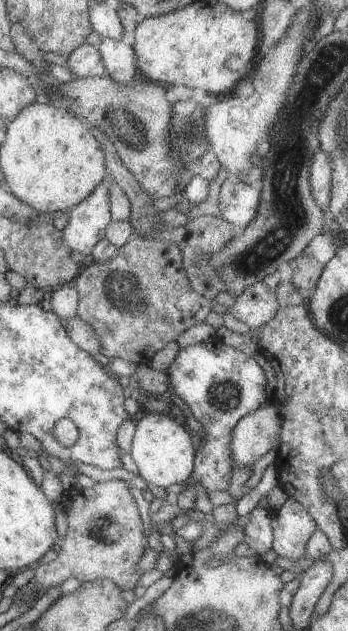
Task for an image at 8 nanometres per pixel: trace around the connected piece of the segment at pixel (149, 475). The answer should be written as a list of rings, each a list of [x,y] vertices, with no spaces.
[[[151,412],[138,421],[135,428],[131,457],[146,483],[161,489],[185,483],[194,469],[196,456],[188,427],[169,415]]]

